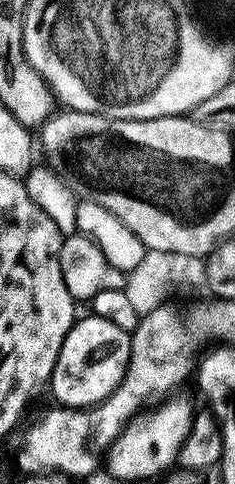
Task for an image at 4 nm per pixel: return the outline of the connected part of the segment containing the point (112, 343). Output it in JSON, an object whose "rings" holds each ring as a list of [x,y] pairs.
{"rings":[[[87,315],[87,319],[79,318],[66,335],[54,373],[48,380],[48,387],[54,390],[57,402],[71,409],[90,409],[107,399],[120,385],[130,363],[128,332],[116,329],[112,321],[104,321],[99,315]]]}

